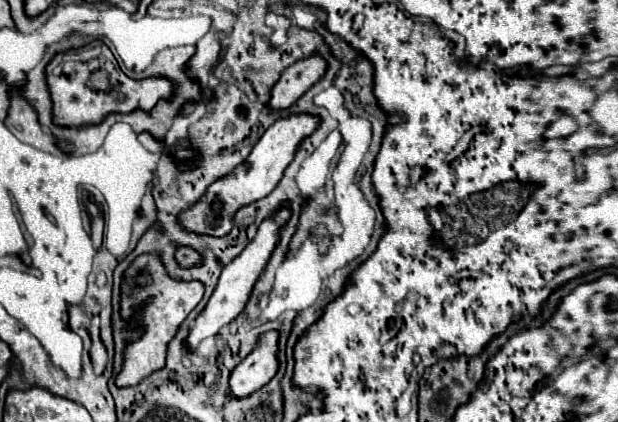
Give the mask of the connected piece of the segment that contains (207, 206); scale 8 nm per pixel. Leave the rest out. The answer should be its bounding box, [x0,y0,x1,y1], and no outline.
[180,113,320,237]

